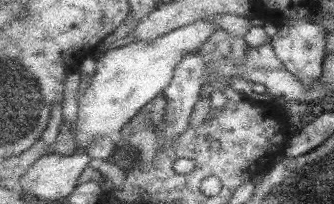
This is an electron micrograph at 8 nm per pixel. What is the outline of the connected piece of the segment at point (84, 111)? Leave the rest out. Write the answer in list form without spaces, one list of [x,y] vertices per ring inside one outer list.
[[[203,19],[199,22],[177,28],[173,32],[169,32],[169,34],[163,34],[157,40],[151,40],[151,42],[135,42],[107,51],[98,60],[98,71],[96,76],[92,77],[91,85],[79,99],[79,116],[76,123],[76,132],[78,133],[78,145],[83,150],[81,152],[86,152],[87,148],[97,138],[103,138],[105,135],[113,138],[118,137],[124,127],[132,123],[134,118],[138,117],[147,105],[153,104],[158,97],[165,94],[167,87],[171,86],[173,79],[175,79],[179,63],[189,53],[201,53],[203,45],[211,40],[211,36],[215,35],[217,29],[223,28],[217,26],[215,22],[207,22],[207,20]]]

